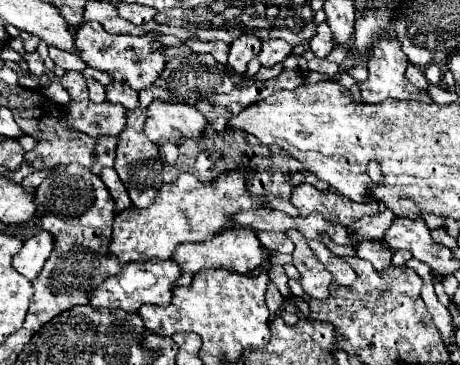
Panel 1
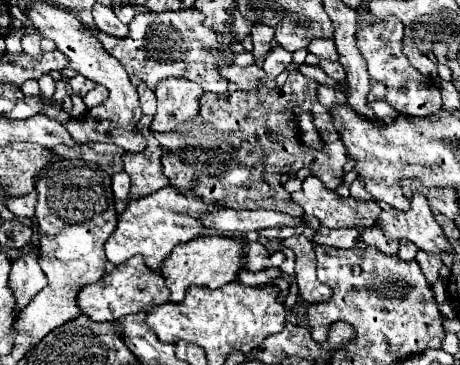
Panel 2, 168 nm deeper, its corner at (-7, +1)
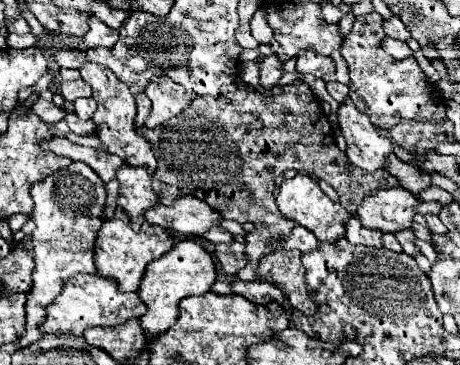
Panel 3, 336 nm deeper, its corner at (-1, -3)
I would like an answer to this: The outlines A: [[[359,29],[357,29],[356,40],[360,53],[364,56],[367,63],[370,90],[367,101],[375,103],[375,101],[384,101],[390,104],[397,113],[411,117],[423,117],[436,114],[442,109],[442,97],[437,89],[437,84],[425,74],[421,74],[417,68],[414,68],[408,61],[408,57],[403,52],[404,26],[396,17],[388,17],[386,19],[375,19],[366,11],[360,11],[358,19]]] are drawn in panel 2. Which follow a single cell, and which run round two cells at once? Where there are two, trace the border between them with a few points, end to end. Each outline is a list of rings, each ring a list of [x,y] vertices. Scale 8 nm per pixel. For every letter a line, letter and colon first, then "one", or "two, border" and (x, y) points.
A: one

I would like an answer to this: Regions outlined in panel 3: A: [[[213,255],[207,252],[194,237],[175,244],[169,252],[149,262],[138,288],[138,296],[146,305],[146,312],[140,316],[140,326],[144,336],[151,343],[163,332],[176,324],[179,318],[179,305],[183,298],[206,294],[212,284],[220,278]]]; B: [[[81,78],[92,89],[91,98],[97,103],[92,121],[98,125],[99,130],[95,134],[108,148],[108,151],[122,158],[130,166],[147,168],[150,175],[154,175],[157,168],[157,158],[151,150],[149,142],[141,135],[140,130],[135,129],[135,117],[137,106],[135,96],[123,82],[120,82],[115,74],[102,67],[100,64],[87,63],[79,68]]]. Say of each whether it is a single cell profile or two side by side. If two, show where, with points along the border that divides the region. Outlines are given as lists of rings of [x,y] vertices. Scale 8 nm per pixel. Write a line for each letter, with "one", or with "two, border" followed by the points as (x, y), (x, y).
A: one
B: one

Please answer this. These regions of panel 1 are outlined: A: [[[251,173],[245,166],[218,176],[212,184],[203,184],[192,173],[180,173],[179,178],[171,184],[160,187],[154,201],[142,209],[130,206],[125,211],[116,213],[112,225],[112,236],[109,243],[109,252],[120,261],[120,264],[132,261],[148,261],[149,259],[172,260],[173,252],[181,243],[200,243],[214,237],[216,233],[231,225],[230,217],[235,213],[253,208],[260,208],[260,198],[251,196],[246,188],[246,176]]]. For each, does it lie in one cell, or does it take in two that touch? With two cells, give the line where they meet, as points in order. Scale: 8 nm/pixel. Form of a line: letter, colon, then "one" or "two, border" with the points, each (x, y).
A: one

